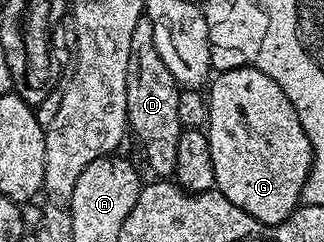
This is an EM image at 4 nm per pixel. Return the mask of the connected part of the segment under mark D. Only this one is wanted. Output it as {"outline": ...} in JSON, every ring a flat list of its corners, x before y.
{"outline":[[141,17,134,25,134,37,130,37,130,65,126,69,126,109,131,134,136,134,144,159,156,177,172,177,176,174,176,146,182,130,178,121,178,97,182,88,174,81,166,61,158,57,154,49,154,29,147,17]]}

